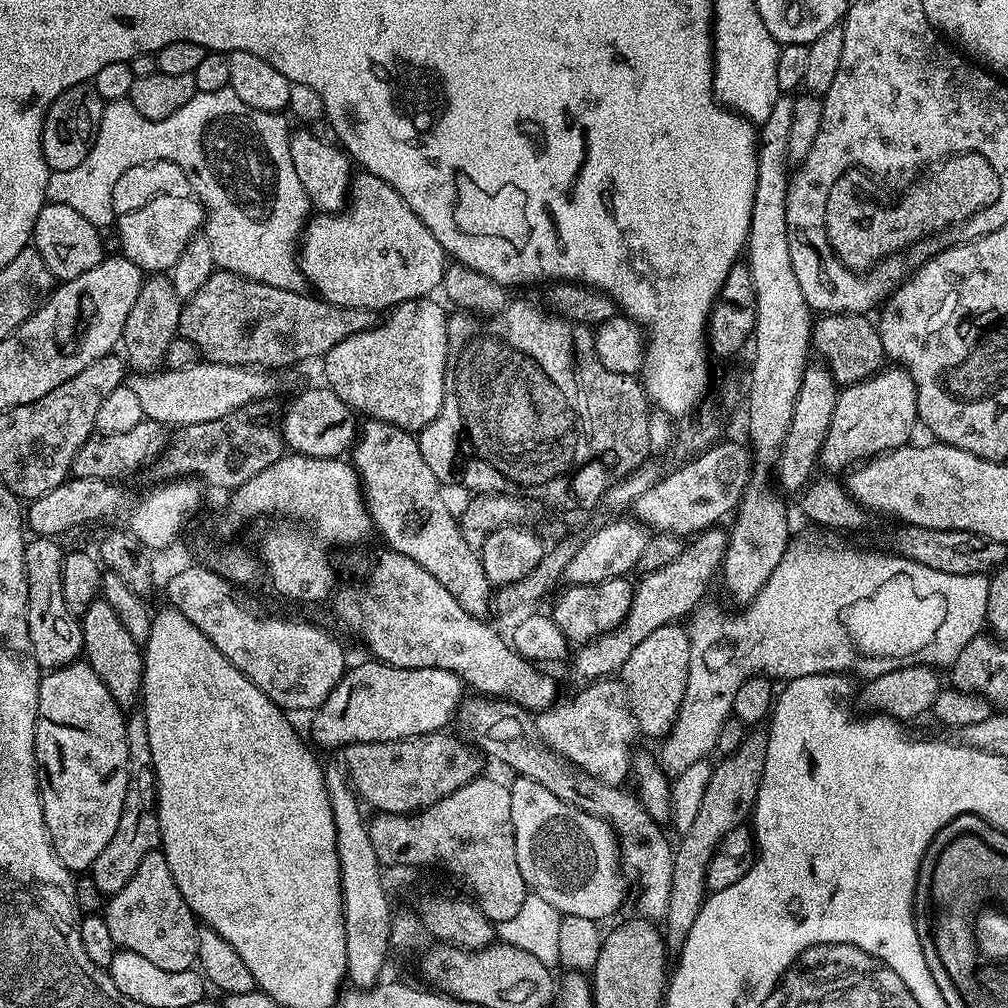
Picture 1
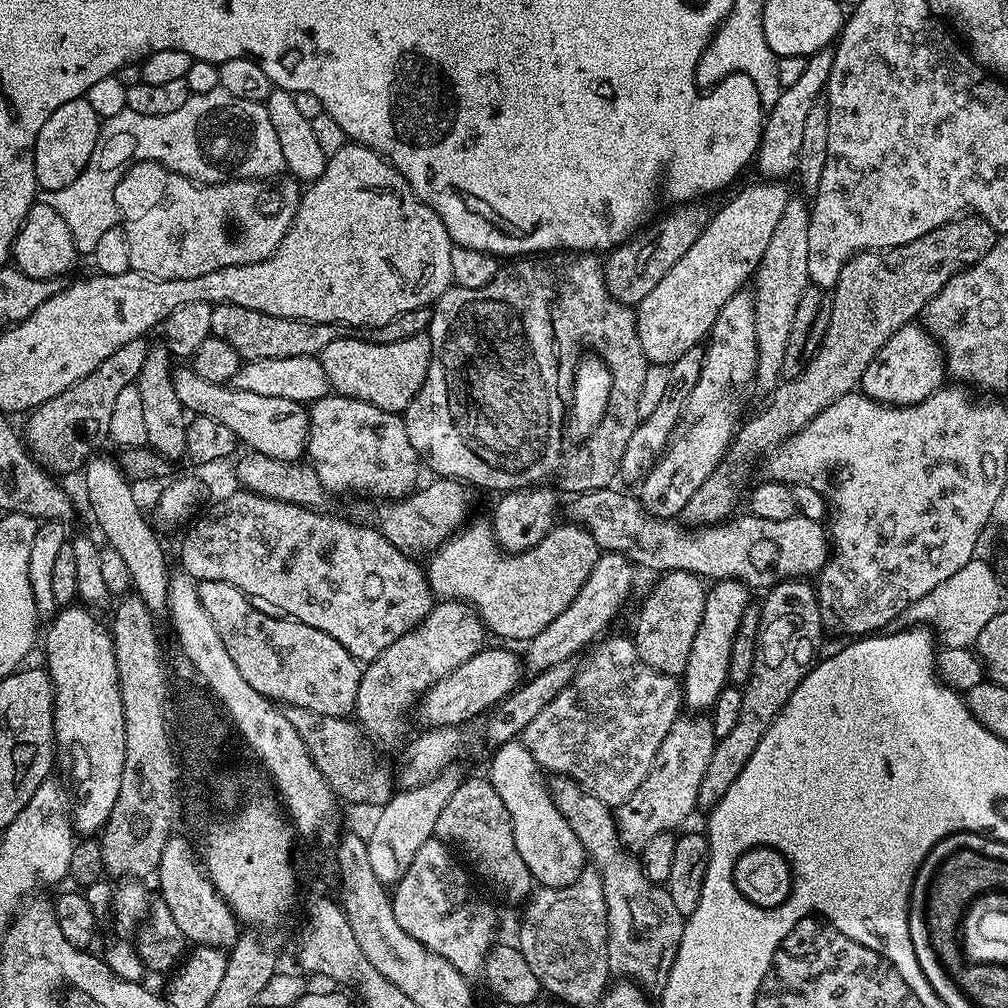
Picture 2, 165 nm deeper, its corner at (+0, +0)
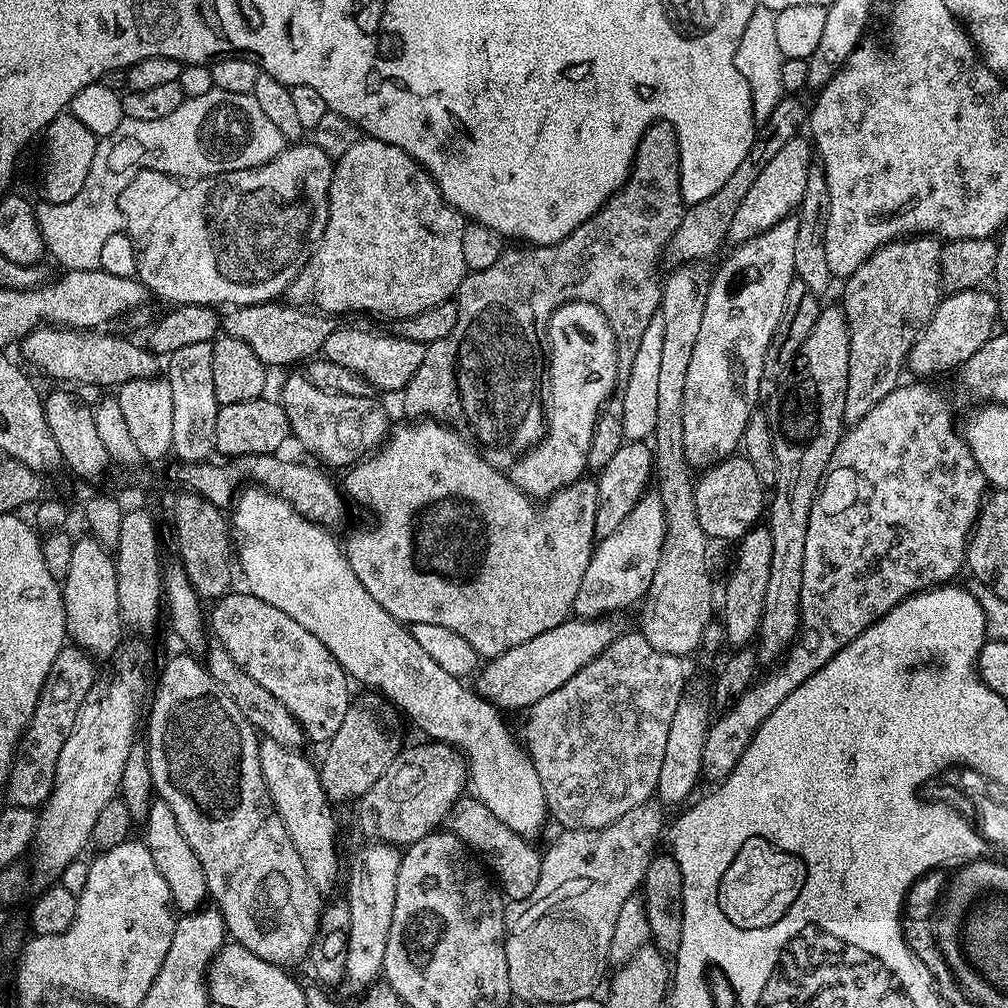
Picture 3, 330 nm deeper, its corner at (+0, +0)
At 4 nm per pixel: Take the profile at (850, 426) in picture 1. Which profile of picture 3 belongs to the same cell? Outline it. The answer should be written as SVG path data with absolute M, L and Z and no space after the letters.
M971 288L949 292L941 299L908 351L906 368L909 373L912 371L916 375L913 377L928 378L924 376L931 372L942 372L946 368L959 369L970 354L982 350L984 343L998 328L998 301L991 291L984 291L988 290Z

